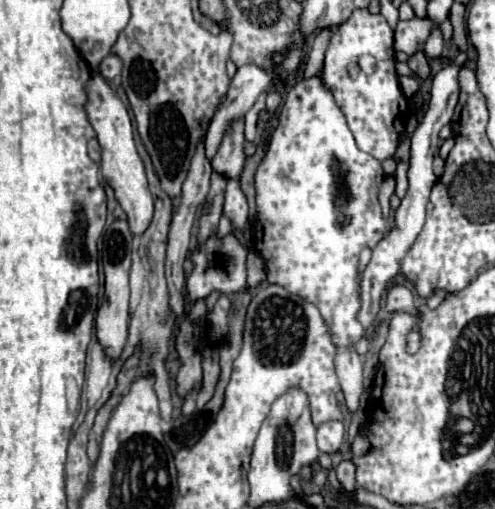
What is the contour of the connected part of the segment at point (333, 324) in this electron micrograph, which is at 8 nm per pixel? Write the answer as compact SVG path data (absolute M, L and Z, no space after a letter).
M312 77L296 83L286 95L278 127L272 133L268 151L256 171L256 249L266 263L268 281L316 305L330 325L332 339L338 345L334 361L336 375L344 393L344 405L350 413L360 409L360 395L364 391L364 365L354 351L354 343L364 333L362 325L356 321L356 313L360 309L358 255L366 247L372 249L390 229L378 203L382 181L382 163L358 149L342 111L336 107L332 93L324 89L322 81Z

